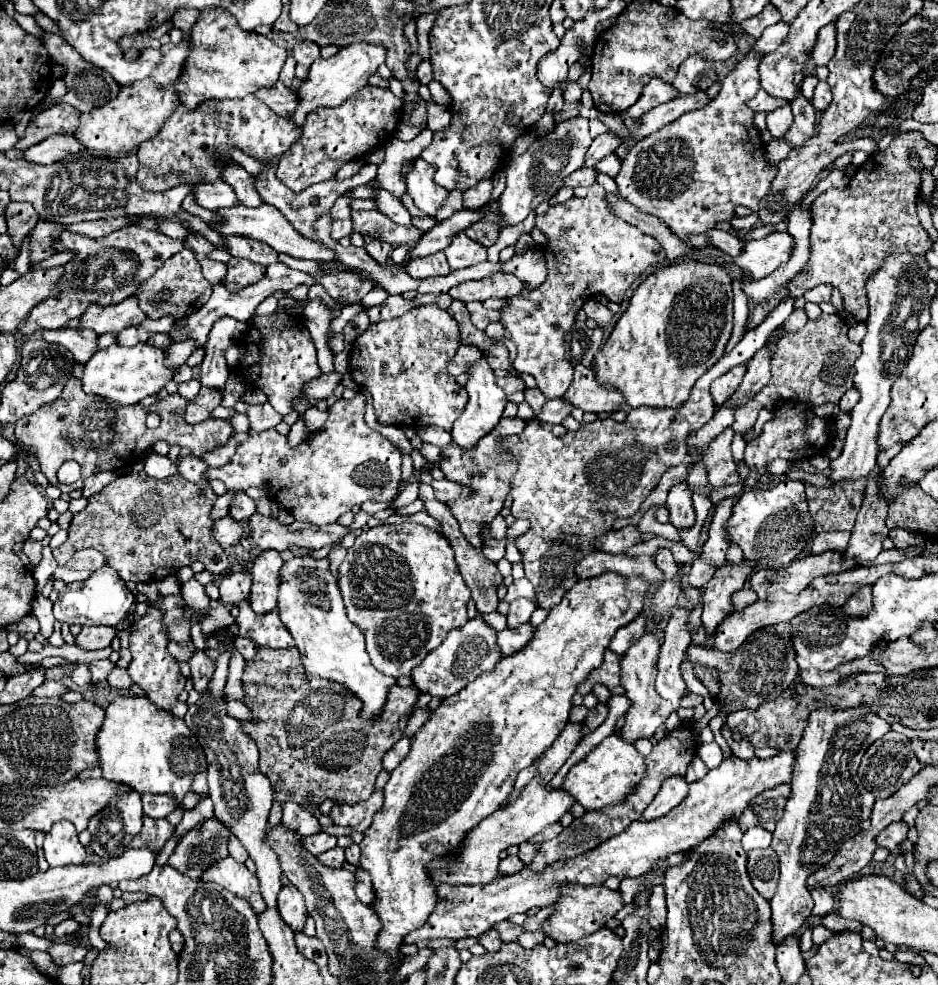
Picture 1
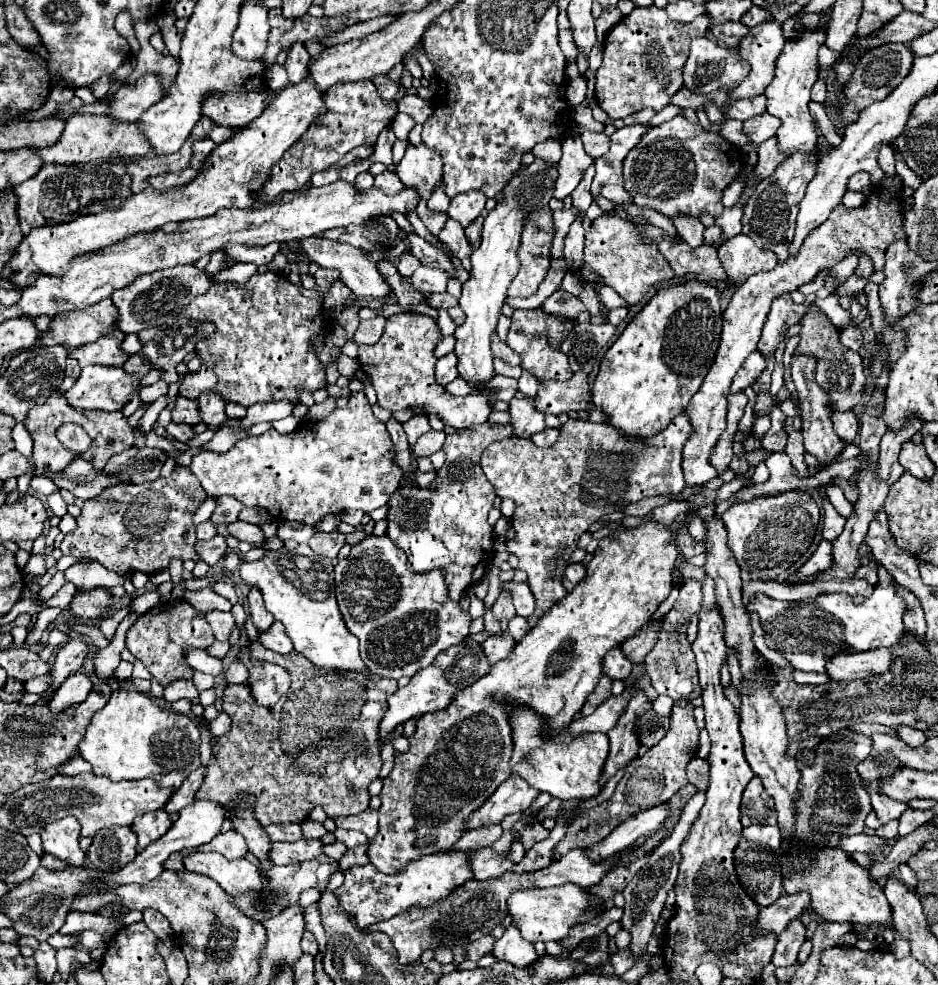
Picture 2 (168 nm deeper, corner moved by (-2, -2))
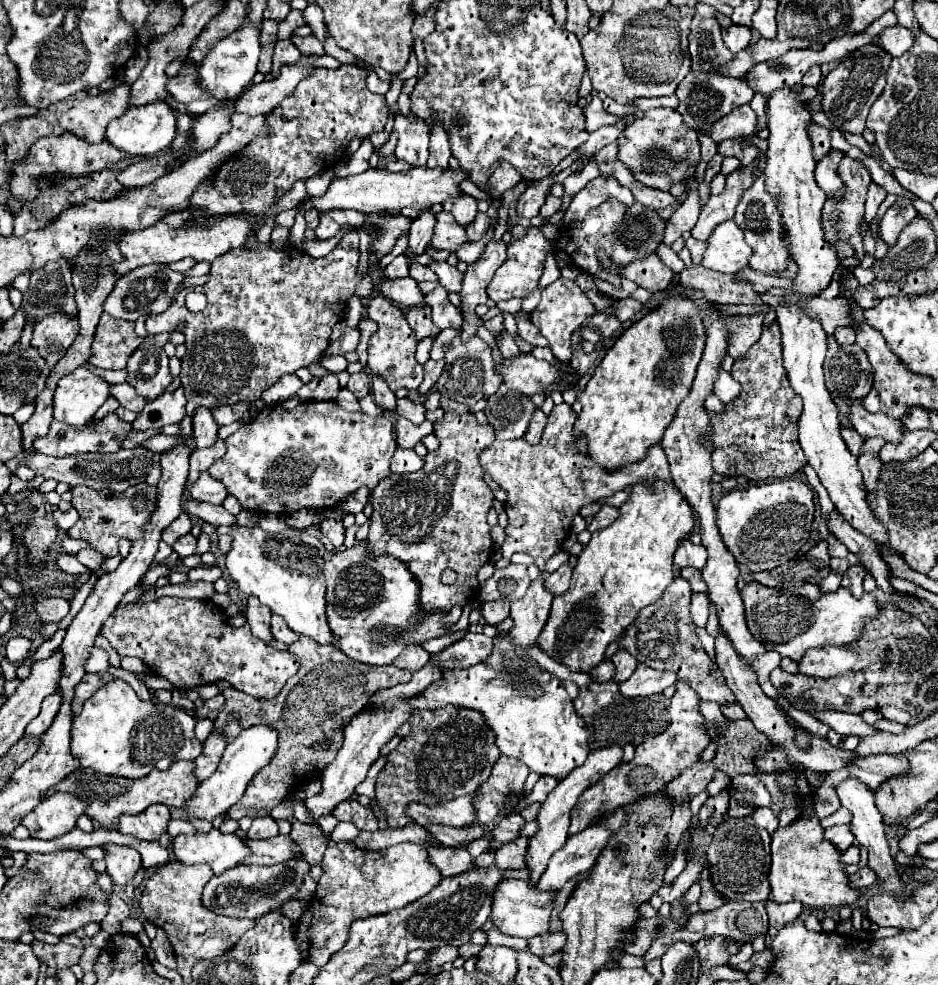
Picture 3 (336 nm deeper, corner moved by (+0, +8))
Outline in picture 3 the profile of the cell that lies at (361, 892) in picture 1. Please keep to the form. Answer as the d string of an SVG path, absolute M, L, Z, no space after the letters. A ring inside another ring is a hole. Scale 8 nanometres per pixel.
M331 840L321 866L325 872L319 880L317 892L311 898L305 916L297 922L301 956L317 966L325 966L333 952L341 950L353 920L403 908L429 894L443 880L439 868L431 864L427 850L417 844L397 844L371 852L357 848L353 842Z

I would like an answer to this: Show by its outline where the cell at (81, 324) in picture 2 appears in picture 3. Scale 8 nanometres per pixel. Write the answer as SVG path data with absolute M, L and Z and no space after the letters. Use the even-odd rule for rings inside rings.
M53 312L35 324L31 346L39 348L39 354L45 356L47 364L53 368L61 356L59 348L67 350L69 344L79 336L77 332L79 332L77 316Z

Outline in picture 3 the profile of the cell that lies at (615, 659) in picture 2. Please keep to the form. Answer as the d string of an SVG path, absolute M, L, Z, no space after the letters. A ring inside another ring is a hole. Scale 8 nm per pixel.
M607 658L607 660L603 660L601 664L597 664L595 668L593 668L593 674L591 674L597 682L605 682L605 680L611 680L613 676L615 676L615 666L613 666L613 662L611 662L611 658Z

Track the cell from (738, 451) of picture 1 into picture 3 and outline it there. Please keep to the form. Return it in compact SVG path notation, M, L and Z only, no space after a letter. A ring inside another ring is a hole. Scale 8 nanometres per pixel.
M603 504L603 508L595 514L593 522L591 522L587 528L589 528L589 532L601 530L601 528L605 528L605 526L613 524L613 520L617 520L617 516L619 516L619 508L609 506L609 504Z

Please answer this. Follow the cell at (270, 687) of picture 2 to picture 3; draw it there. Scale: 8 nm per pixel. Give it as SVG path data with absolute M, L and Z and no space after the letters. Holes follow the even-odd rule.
M159 598L145 606L131 602L105 620L101 636L111 642L119 656L141 658L155 674L167 678L181 690L227 680L233 688L249 696L269 700L281 692L299 668L291 652L269 648L252 634L247 623L241 627L225 624L223 610L203 600Z

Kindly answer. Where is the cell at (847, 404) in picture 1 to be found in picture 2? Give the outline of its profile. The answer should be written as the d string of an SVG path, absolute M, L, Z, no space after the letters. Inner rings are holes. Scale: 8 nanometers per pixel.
M851 410L849 412L835 412L833 420L835 420L835 432L843 438L843 442L853 444L857 430L859 430L859 422L857 422L855 414Z

